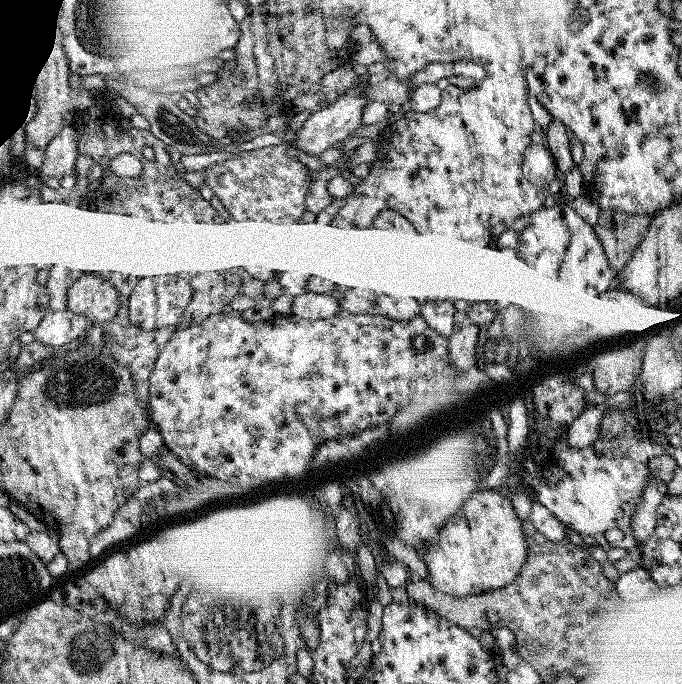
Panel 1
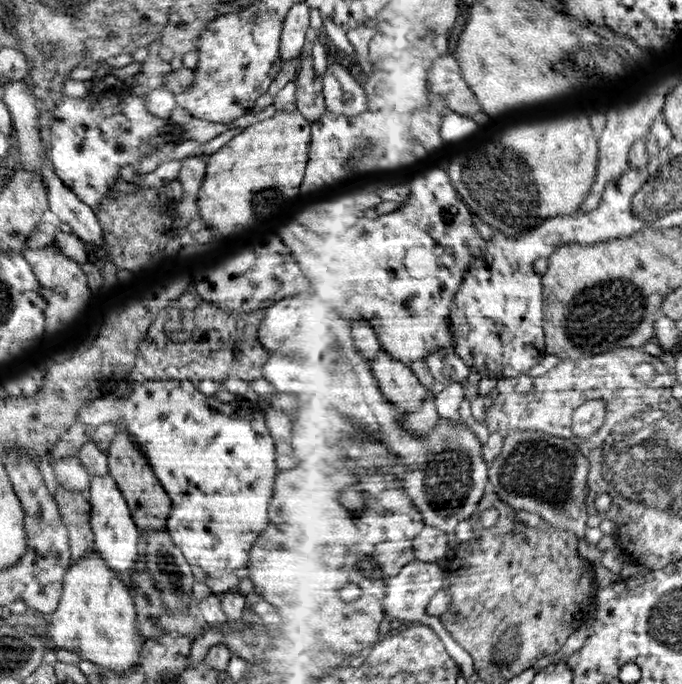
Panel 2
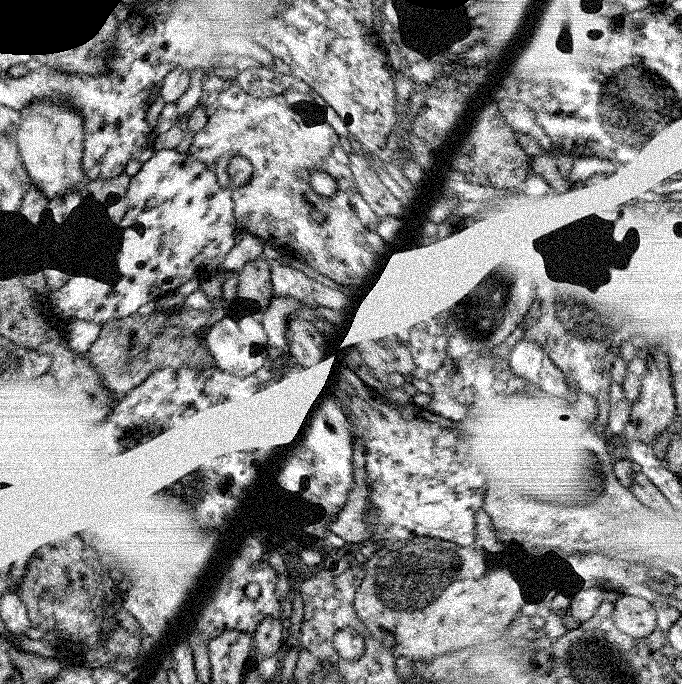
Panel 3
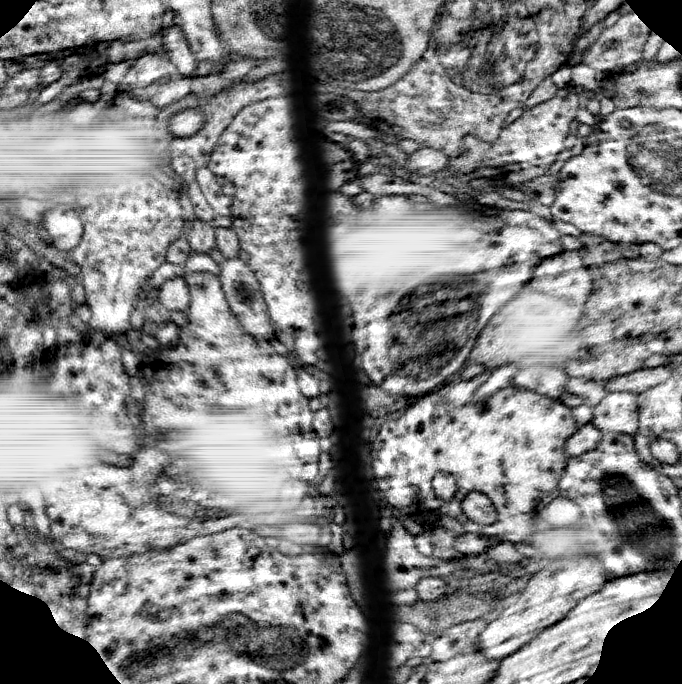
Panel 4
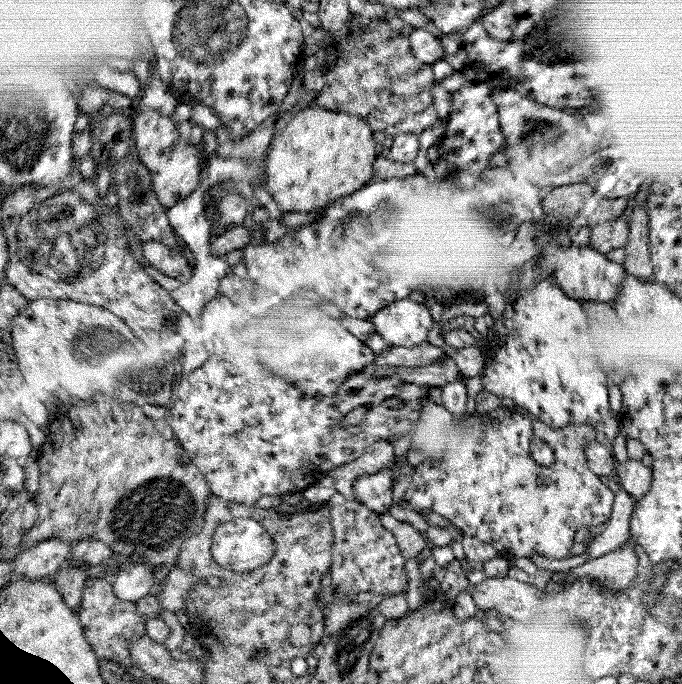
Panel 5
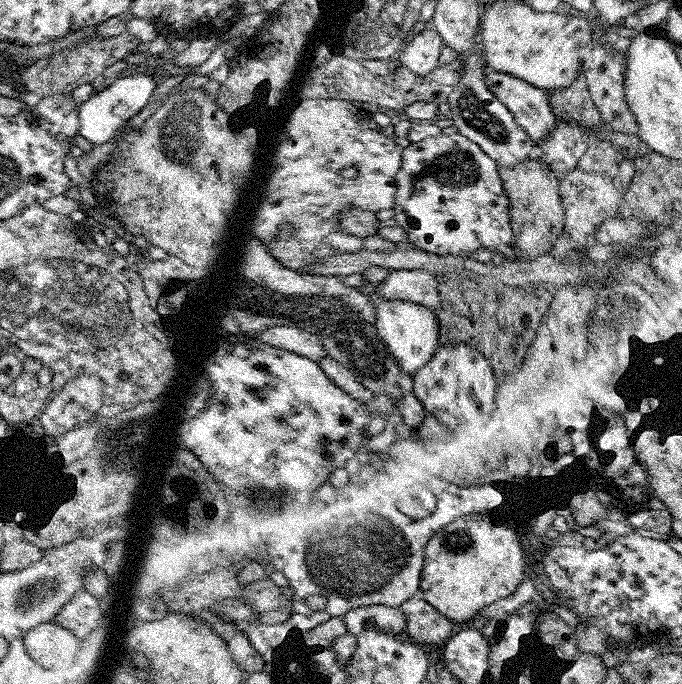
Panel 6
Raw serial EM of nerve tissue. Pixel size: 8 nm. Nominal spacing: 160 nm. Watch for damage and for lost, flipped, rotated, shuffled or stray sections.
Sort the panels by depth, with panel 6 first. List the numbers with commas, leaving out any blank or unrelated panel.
6, 2, 3, 5, 1, 4

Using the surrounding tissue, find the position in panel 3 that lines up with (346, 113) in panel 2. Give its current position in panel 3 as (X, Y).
(233, 637)

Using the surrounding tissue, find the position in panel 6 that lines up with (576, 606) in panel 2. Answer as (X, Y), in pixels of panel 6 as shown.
(109, 175)

